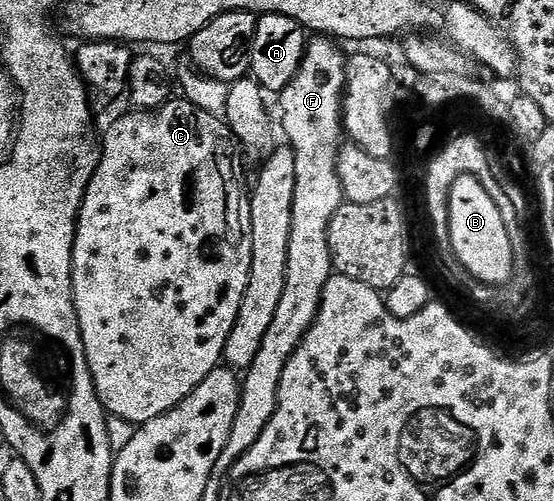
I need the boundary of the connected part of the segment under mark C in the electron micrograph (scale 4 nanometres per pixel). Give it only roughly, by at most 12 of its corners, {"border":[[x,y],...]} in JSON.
{"border":[[118,118],[74,234],[107,415],[219,369],[252,272],[234,133]]}

